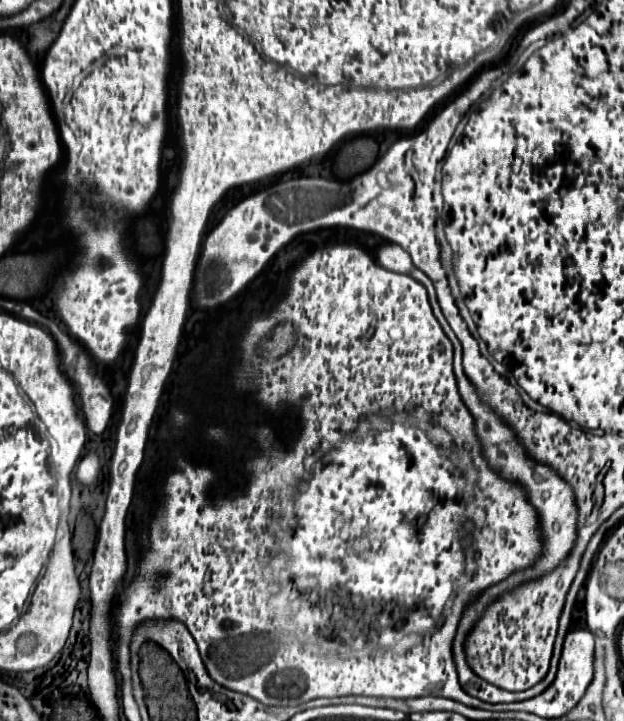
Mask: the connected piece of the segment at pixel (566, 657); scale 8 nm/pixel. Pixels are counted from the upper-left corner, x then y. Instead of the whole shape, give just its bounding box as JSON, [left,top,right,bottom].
[555,629,595,684]

